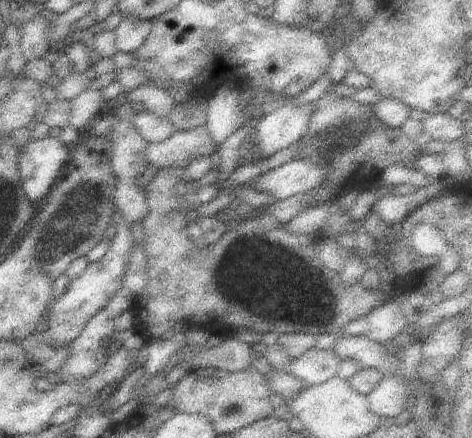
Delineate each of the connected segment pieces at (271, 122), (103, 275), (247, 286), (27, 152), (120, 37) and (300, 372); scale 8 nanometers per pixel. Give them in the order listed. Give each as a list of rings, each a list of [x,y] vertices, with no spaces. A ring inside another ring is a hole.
[[[286,100],[281,108],[257,117],[252,127],[257,134],[259,154],[267,159],[282,148],[297,144],[308,128],[313,103],[296,105]]]
[[[115,216],[115,224],[117,224],[117,234],[110,242],[106,254],[97,262],[88,263],[87,268],[78,278],[69,281],[65,292],[58,297],[53,296],[48,304],[43,336],[52,350],[69,346],[81,334],[81,330],[87,326],[89,320],[105,308],[109,300],[119,291],[133,249],[133,239],[130,229],[123,224],[121,216]]]
[[[159,168],[146,188],[149,212],[142,223],[141,243],[146,261],[146,284],[134,304],[130,306],[129,312],[134,318],[132,328],[147,342],[166,337],[173,325],[179,321],[183,321],[187,328],[219,322],[229,328],[251,328],[258,334],[335,334],[340,332],[345,324],[359,316],[367,316],[373,308],[387,302],[387,298],[392,296],[388,290],[367,290],[360,283],[343,286],[340,272],[331,272],[319,260],[321,232],[291,235],[269,214],[257,215],[250,220],[241,220],[233,224],[225,223],[225,230],[215,244],[206,243],[203,248],[198,248],[185,228],[189,221],[187,216],[177,210],[181,200],[179,183],[182,172],[179,168]]]
[[[59,137],[30,139],[19,149],[19,180],[29,203],[46,199],[65,162],[69,162],[69,152]]]
[[[123,16],[121,22],[114,30],[115,48],[118,52],[132,55],[143,44],[151,32],[153,18],[137,18],[137,16]]]
[[[309,348],[298,358],[285,360],[289,373],[306,385],[317,385],[338,377],[340,359],[332,349]]]

